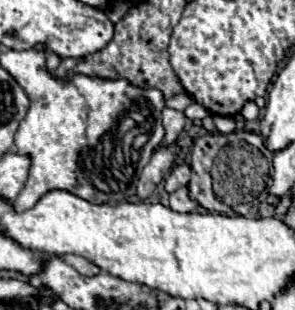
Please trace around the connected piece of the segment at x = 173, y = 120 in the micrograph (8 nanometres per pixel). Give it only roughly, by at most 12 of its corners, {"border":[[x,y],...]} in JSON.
{"border":[[164,108],[164,144],[172,144],[184,128],[184,112]]}

